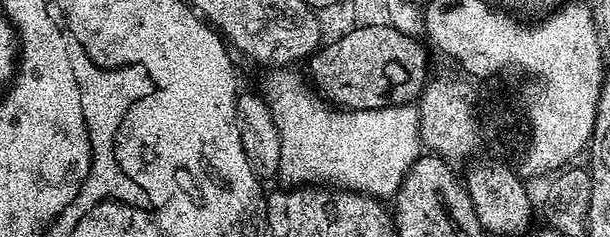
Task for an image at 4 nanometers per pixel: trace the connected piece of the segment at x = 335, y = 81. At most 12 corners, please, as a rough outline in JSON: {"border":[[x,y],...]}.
{"border":[[367,25],[308,56],[308,82],[347,111],[425,90],[420,38]]}

